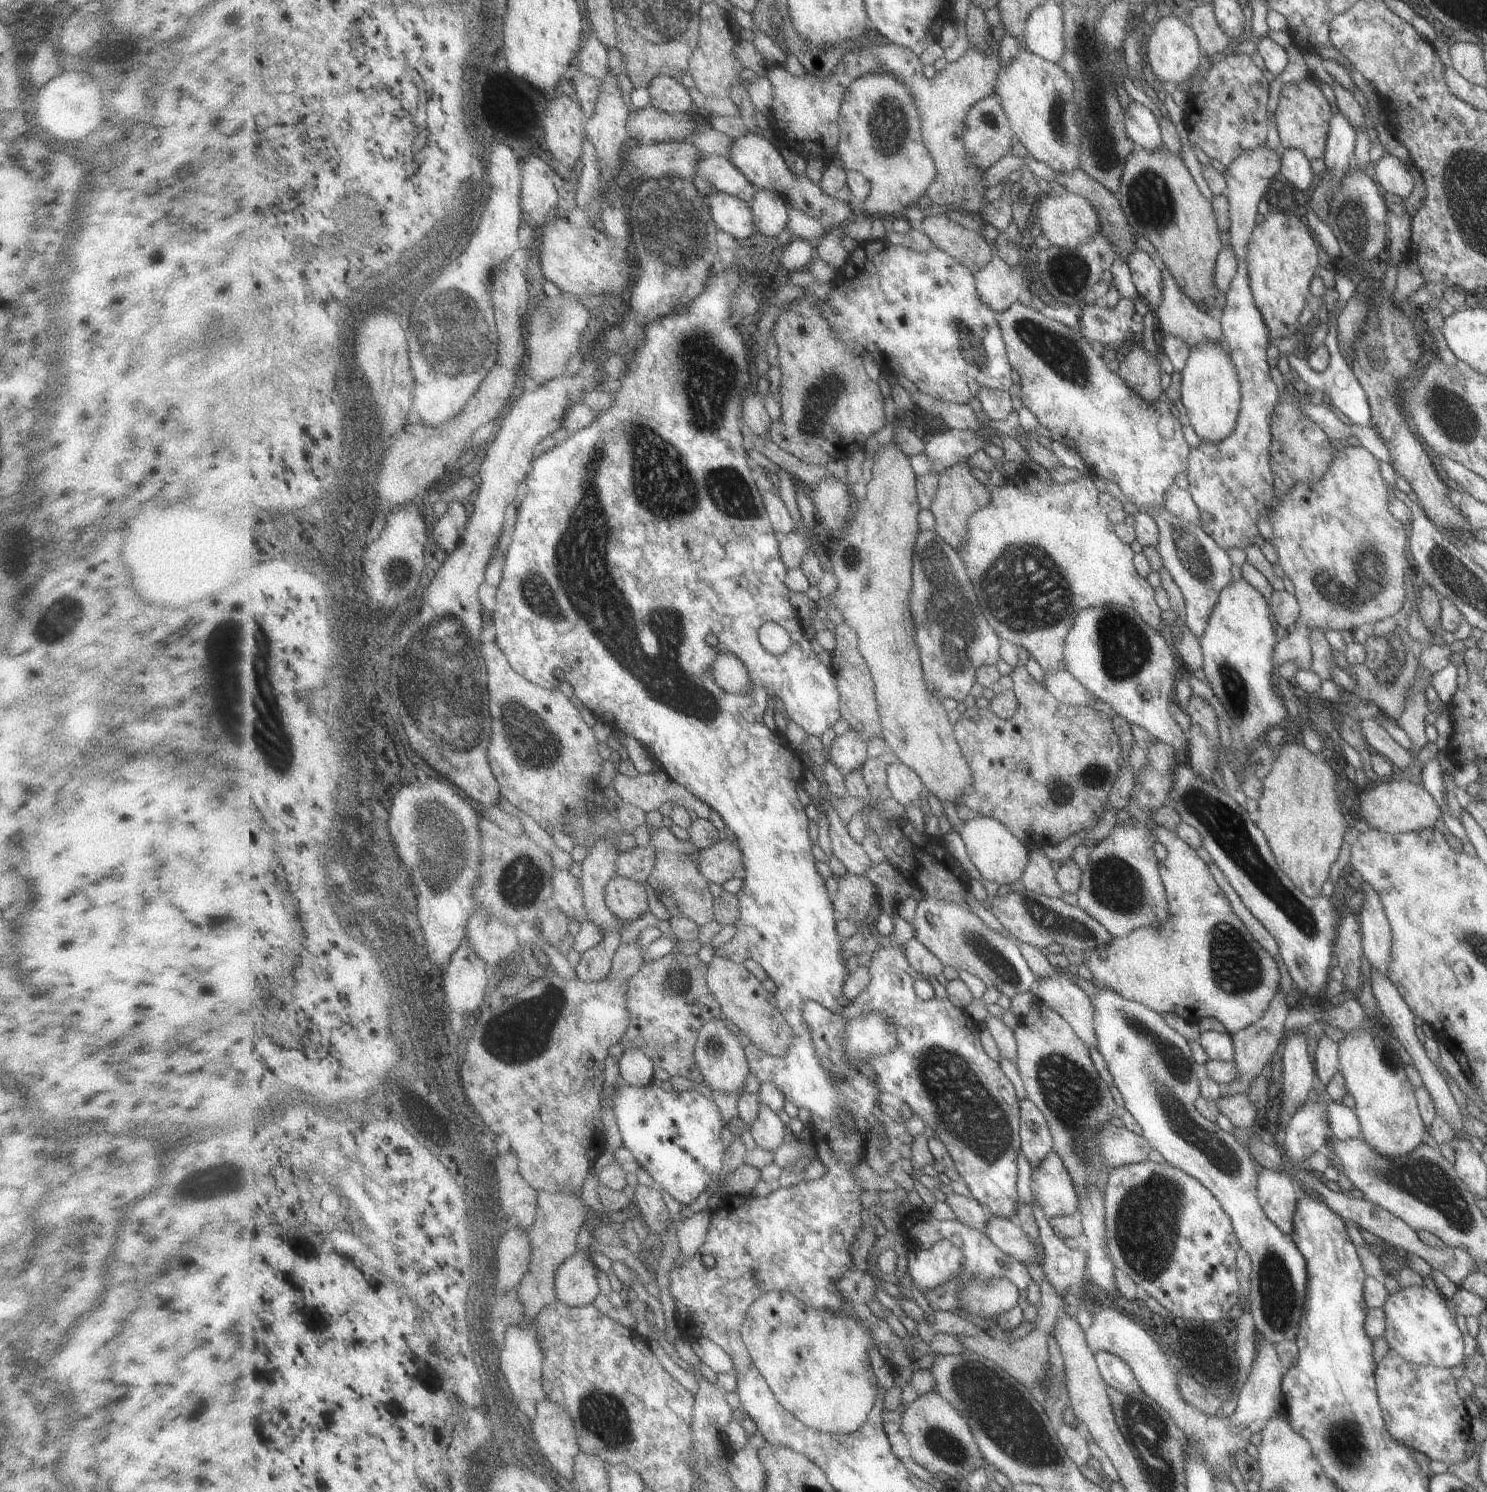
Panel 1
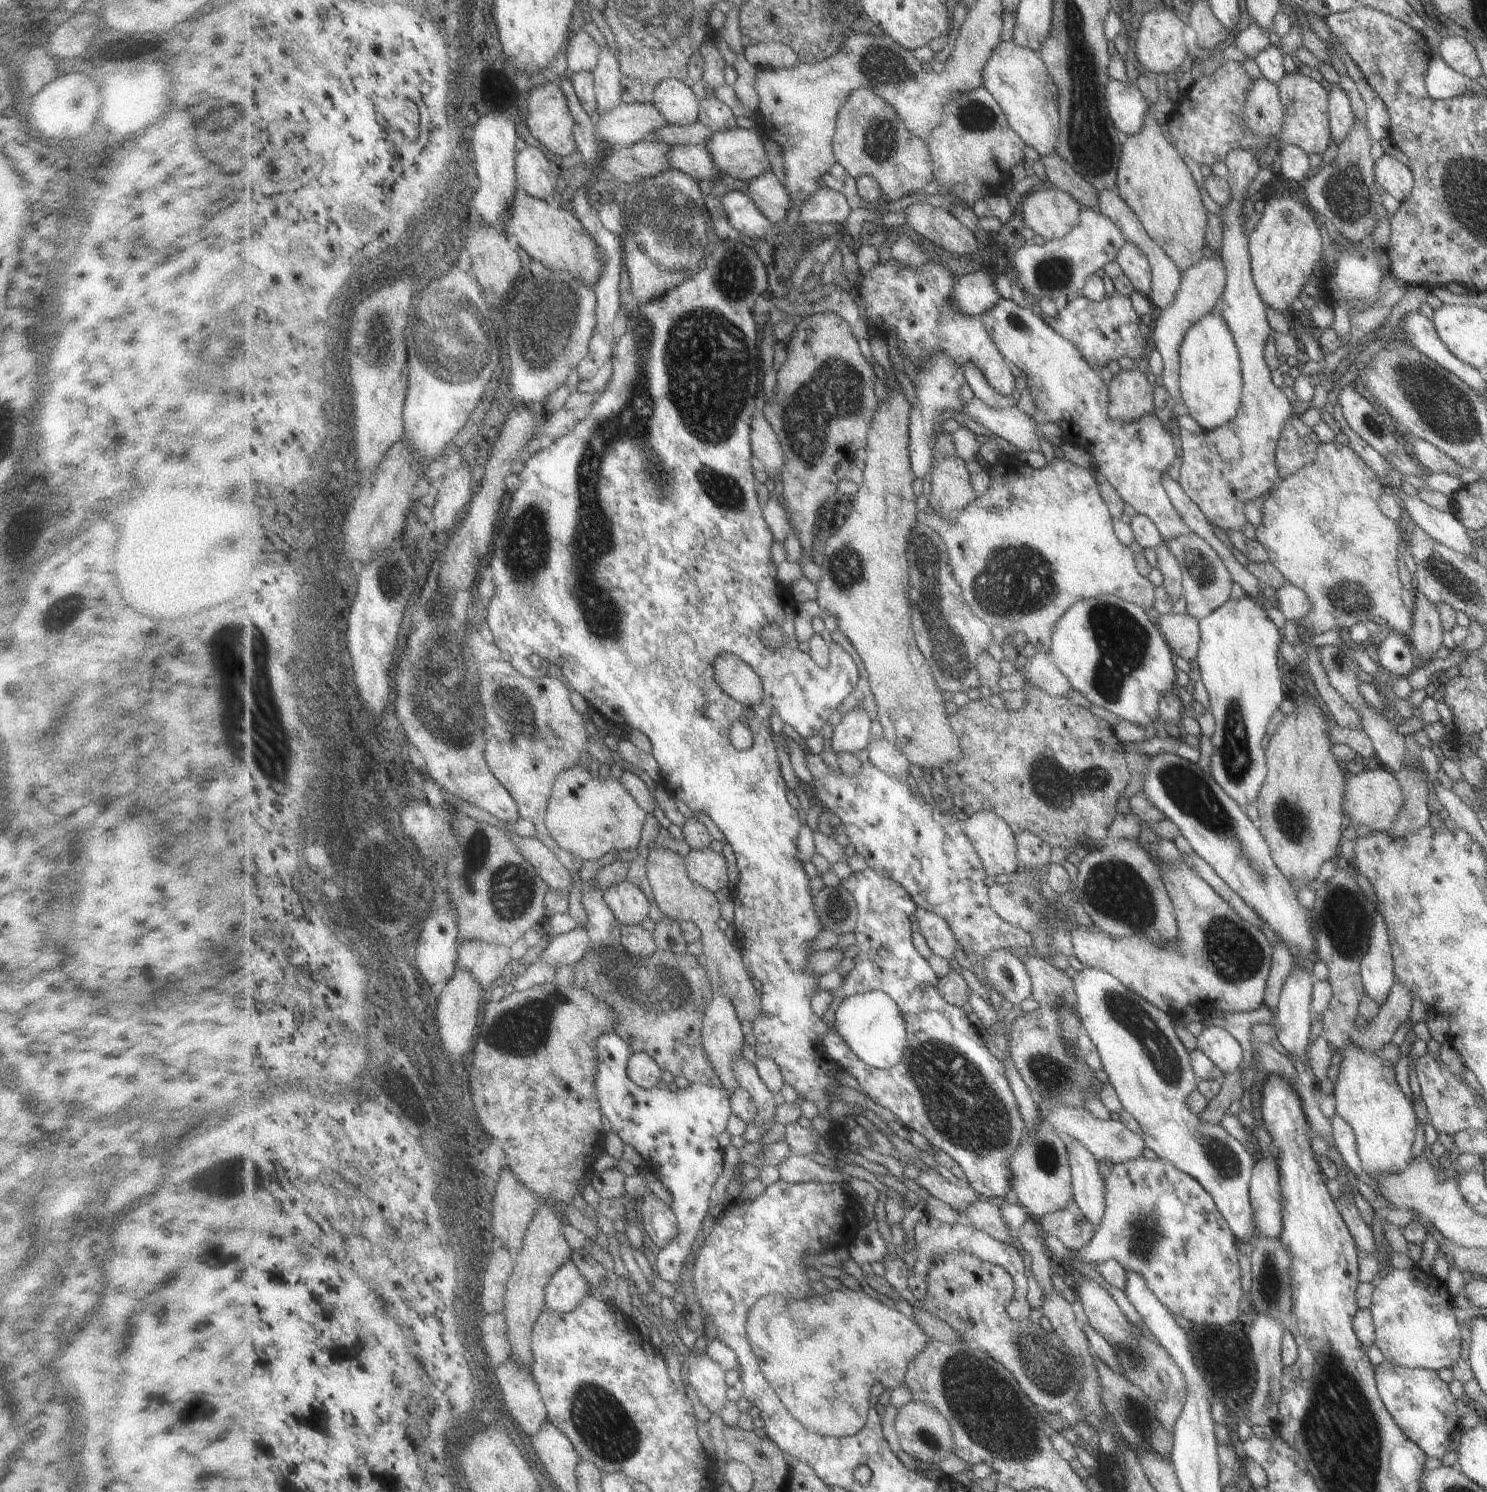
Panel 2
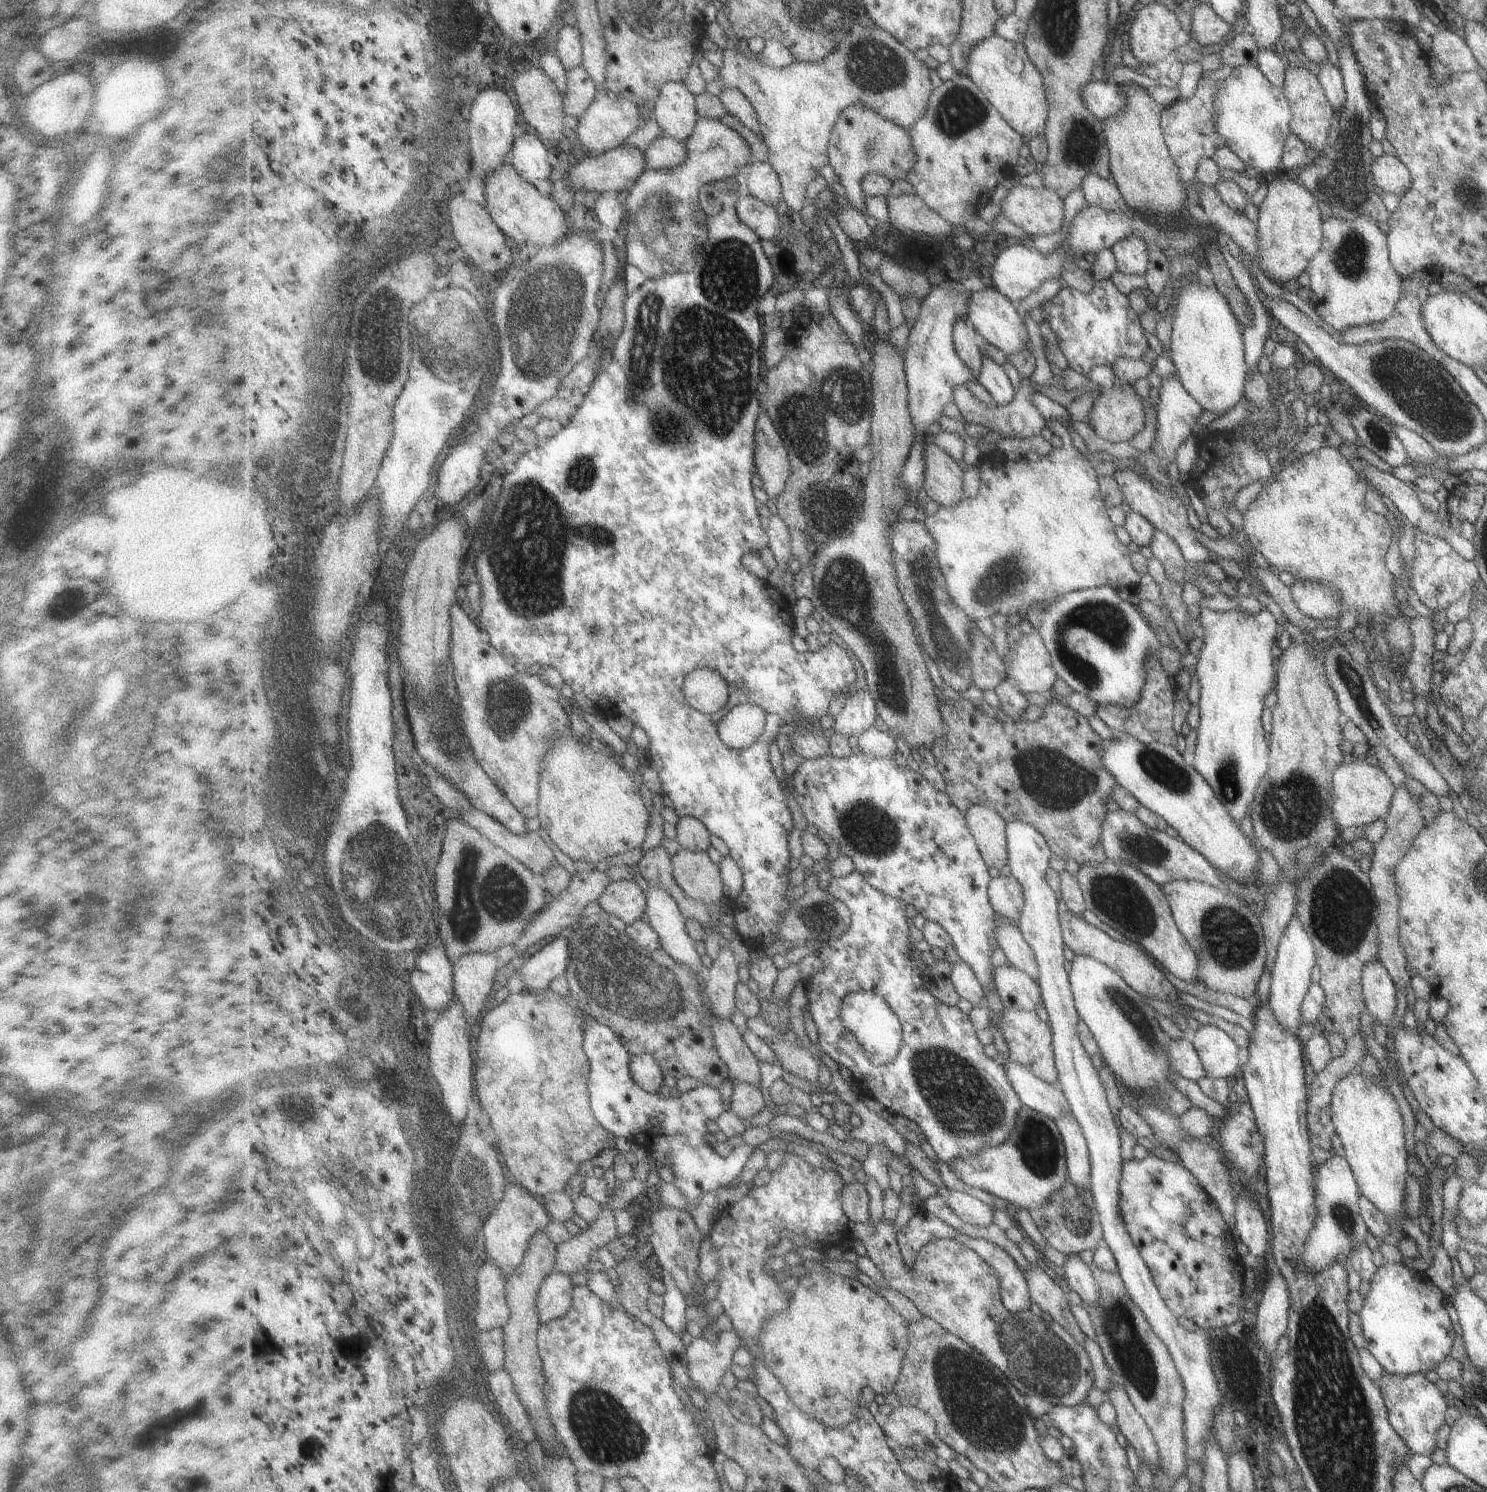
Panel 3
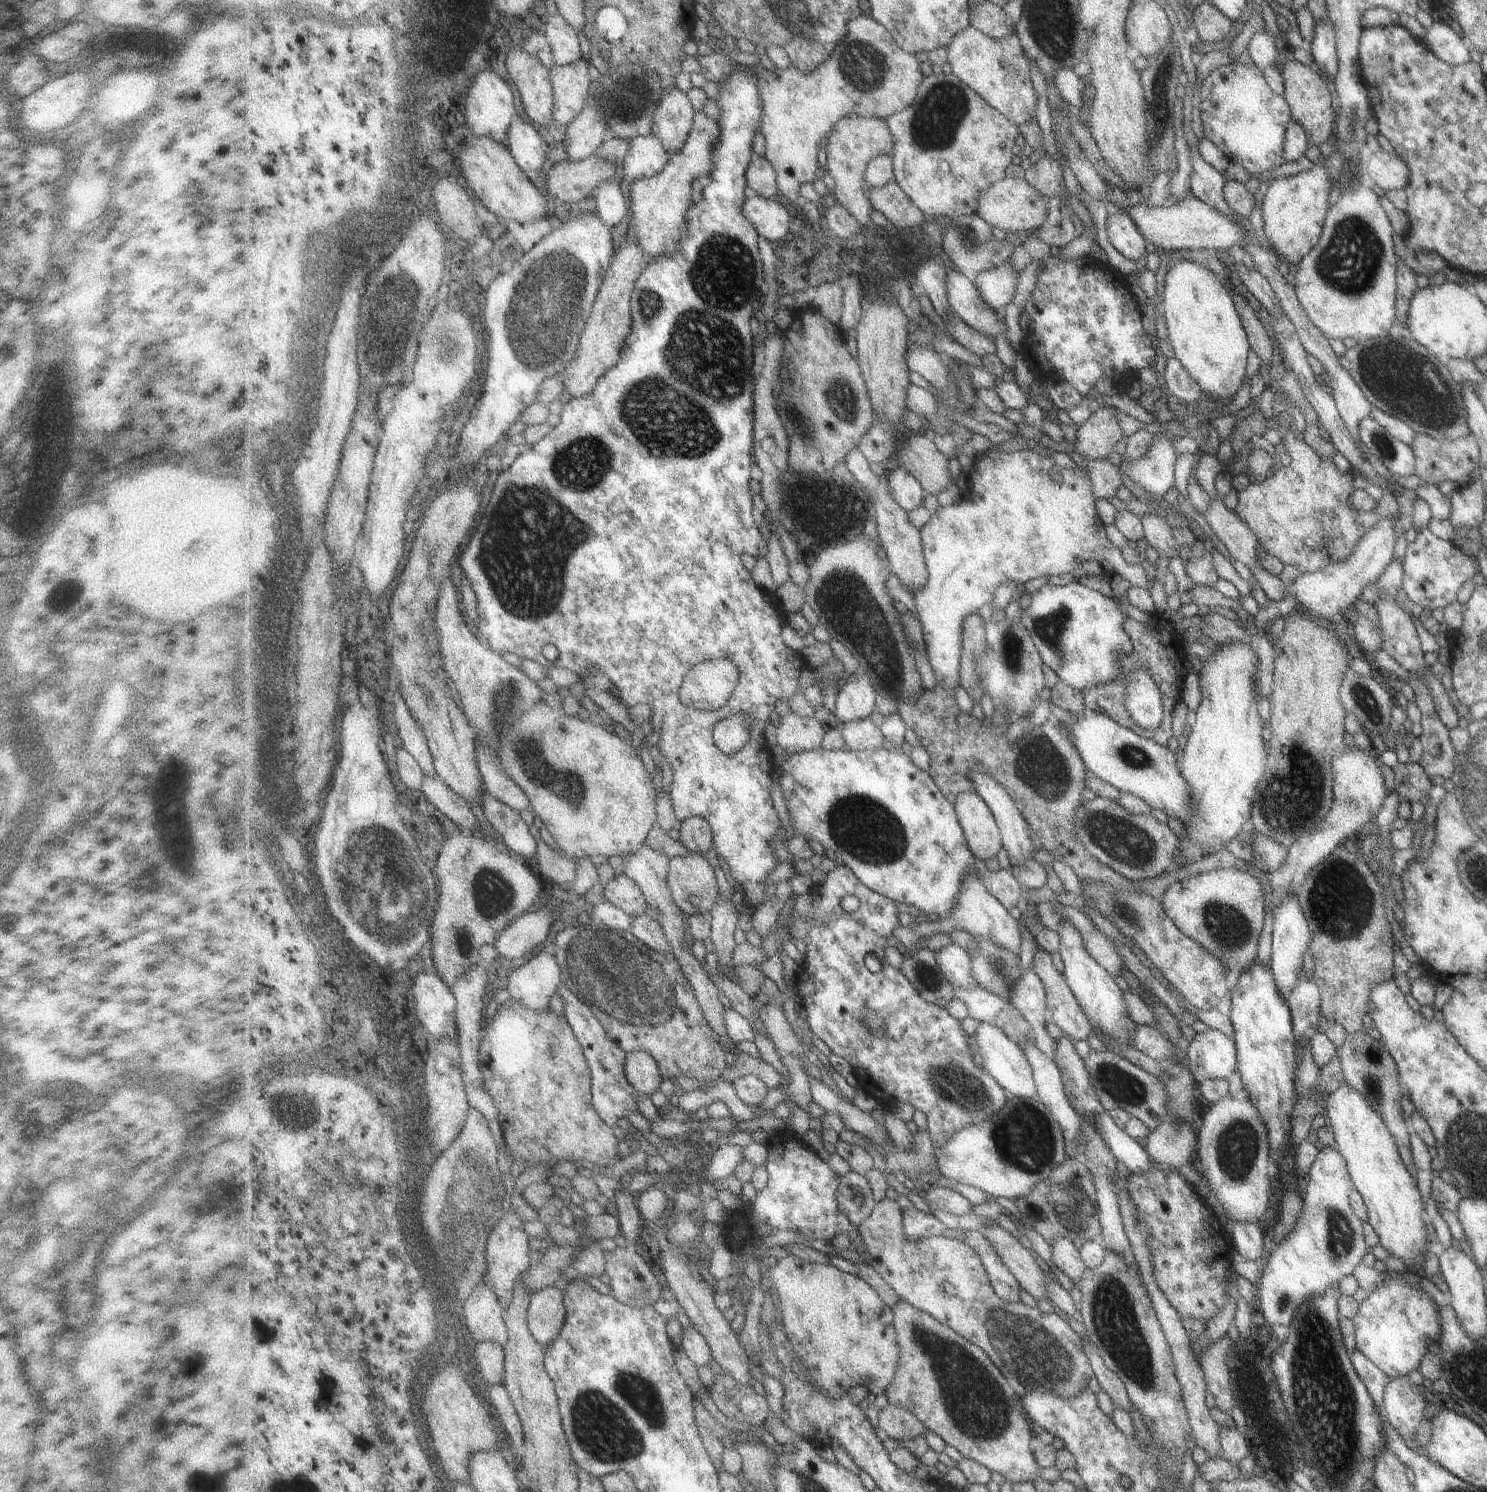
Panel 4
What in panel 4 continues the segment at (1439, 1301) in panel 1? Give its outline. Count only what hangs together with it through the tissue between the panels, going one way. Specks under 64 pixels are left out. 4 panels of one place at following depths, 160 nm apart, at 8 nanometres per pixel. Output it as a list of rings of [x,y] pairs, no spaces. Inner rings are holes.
[[[1395,1272],[1380,1273],[1379,1280],[1366,1298],[1358,1304],[1357,1312],[1352,1318],[1354,1326],[1354,1348],[1357,1349],[1369,1362],[1372,1362],[1385,1376],[1390,1379],[1403,1377],[1420,1365],[1421,1359],[1429,1353],[1427,1346],[1437,1341],[1440,1336],[1440,1322],[1438,1306],[1427,1293],[1411,1285]]]

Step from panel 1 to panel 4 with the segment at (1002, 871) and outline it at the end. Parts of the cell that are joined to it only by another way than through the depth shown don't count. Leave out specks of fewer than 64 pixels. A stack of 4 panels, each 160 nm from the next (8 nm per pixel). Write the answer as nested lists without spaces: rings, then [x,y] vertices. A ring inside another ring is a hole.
[[[977,792],[961,793],[954,806],[973,854],[984,861],[997,858],[1004,841],[990,806]]]

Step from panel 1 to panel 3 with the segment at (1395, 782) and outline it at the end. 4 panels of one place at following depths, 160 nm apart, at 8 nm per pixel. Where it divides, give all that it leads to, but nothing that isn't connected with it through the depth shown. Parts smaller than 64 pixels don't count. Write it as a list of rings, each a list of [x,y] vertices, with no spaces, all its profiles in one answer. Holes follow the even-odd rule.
[[[1350,756],[1333,771],[1330,788],[1330,813],[1338,830],[1348,826],[1363,827],[1383,818],[1390,805],[1394,787],[1379,767],[1365,763],[1363,757]]]

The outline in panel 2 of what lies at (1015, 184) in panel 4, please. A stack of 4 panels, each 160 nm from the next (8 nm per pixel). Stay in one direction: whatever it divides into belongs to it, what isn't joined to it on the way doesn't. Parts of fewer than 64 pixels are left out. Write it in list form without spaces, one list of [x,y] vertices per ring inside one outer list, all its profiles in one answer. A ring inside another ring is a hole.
[[[1058,188],[1039,191],[1032,189],[1022,198],[1021,207],[1019,212],[1023,216],[1026,227],[1034,234],[1040,235],[1045,242],[1067,236],[1079,224],[1082,208],[1071,194]]]

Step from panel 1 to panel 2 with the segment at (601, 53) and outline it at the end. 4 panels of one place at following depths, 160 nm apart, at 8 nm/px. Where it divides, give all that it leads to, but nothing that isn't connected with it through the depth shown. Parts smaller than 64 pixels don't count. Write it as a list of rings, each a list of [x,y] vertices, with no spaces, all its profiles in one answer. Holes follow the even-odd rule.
[[[584,29],[575,31],[565,54],[569,71],[592,71],[599,62],[601,51],[599,44]]]

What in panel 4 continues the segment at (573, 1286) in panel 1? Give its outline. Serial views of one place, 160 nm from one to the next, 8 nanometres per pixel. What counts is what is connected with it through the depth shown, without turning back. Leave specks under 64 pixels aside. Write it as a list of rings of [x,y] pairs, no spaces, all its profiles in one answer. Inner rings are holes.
[[[554,1285],[532,1294],[528,1308],[528,1325],[534,1337],[545,1348],[556,1339],[566,1319],[567,1309],[563,1290]]]

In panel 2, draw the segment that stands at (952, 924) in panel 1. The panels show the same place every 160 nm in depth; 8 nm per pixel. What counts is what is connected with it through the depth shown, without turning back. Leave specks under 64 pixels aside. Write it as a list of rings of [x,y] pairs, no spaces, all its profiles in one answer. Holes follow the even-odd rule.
[[[921,908],[915,912],[915,916],[920,926],[919,932],[925,936],[933,953],[947,961],[955,959],[955,952],[961,949],[961,944],[959,944],[956,934],[953,934],[949,922],[941,916]],[[1001,949],[989,954],[985,958],[985,974],[989,982],[1013,1006],[1032,997],[1032,976],[1018,951]]]

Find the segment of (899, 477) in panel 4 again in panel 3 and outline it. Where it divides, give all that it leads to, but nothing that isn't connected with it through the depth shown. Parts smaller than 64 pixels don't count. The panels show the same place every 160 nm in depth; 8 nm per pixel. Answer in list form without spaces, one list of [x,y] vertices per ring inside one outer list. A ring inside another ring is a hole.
[[[945,281],[924,298],[920,316],[907,339],[904,354],[906,378],[908,379],[910,413],[916,426],[916,441],[907,464],[902,471],[902,481],[908,491],[924,486],[926,479],[926,444],[928,427],[943,416],[947,404],[954,402],[954,390],[967,382],[977,380],[973,369],[961,360],[954,343],[954,326],[958,320],[967,318],[972,292],[964,289],[959,281]]]

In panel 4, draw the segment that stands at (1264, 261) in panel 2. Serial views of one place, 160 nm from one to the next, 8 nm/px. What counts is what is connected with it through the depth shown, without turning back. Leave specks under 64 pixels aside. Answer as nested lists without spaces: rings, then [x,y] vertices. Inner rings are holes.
[[[1318,162],[1295,176],[1273,179],[1267,183],[1261,205],[1262,232],[1268,242],[1271,261],[1295,266],[1316,245],[1326,213],[1327,193],[1333,181],[1326,176],[1326,169]]]

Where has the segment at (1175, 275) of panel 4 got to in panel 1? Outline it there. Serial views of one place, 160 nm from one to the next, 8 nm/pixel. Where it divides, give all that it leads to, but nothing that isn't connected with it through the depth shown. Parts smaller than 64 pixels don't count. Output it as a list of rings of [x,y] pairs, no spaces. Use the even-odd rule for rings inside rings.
[[[1202,341],[1189,349],[1180,372],[1180,401],[1189,420],[1189,433],[1208,443],[1223,440],[1233,430],[1240,407],[1239,383],[1227,349],[1219,343]]]

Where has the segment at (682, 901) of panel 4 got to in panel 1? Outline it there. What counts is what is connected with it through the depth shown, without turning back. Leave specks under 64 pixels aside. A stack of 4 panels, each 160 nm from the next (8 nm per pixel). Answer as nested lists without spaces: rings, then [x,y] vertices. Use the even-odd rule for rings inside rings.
[[[721,839],[717,844],[702,849],[698,854],[699,870],[710,883],[722,885],[737,874],[737,870],[745,869],[742,850],[729,839]]]

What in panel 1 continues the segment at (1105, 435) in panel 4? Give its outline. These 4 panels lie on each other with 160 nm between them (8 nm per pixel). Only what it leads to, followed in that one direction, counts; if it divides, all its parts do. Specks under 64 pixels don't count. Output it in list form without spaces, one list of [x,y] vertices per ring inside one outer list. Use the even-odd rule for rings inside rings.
[[[1140,339],[1130,345],[1129,352],[1119,362],[1117,373],[1132,386],[1147,402],[1161,399],[1162,389],[1159,385],[1157,353],[1148,353],[1143,349]]]

